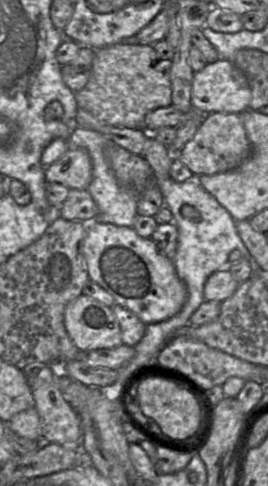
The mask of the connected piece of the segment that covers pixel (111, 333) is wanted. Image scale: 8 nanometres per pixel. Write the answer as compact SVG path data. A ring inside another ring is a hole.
M85 294L67 304L64 324L80 351L110 349L123 344L120 325L111 307Z

